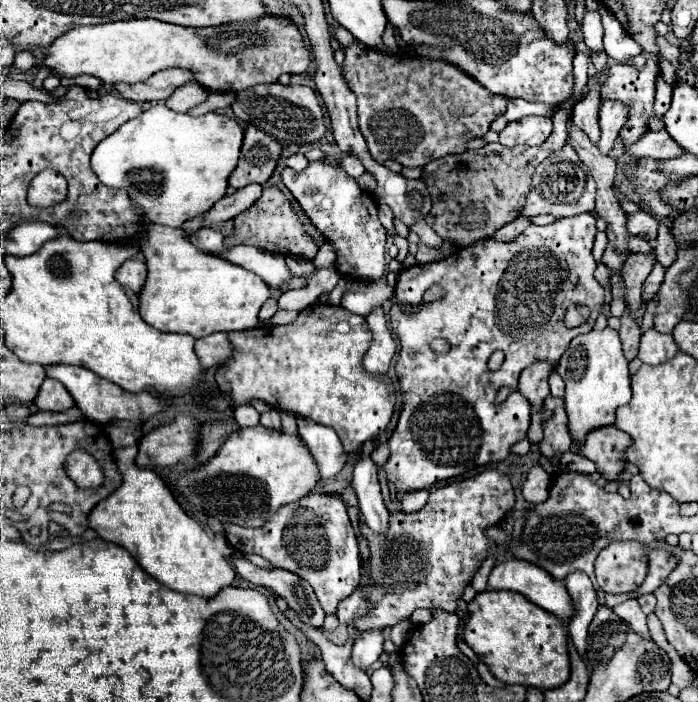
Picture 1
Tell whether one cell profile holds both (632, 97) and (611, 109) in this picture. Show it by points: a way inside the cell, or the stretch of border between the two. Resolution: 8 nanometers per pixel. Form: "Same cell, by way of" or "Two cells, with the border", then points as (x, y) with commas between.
Two cells, with the border (601, 101), (619, 100), (621, 103), (626, 104), (626, 106), (628, 106), (629, 108), (628, 121), (625, 121), (624, 127), (620, 130), (619, 139)

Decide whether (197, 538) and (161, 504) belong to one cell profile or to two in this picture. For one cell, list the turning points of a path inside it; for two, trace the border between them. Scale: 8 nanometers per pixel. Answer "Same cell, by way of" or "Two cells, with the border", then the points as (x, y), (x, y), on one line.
Same cell, by way of (182, 518)

